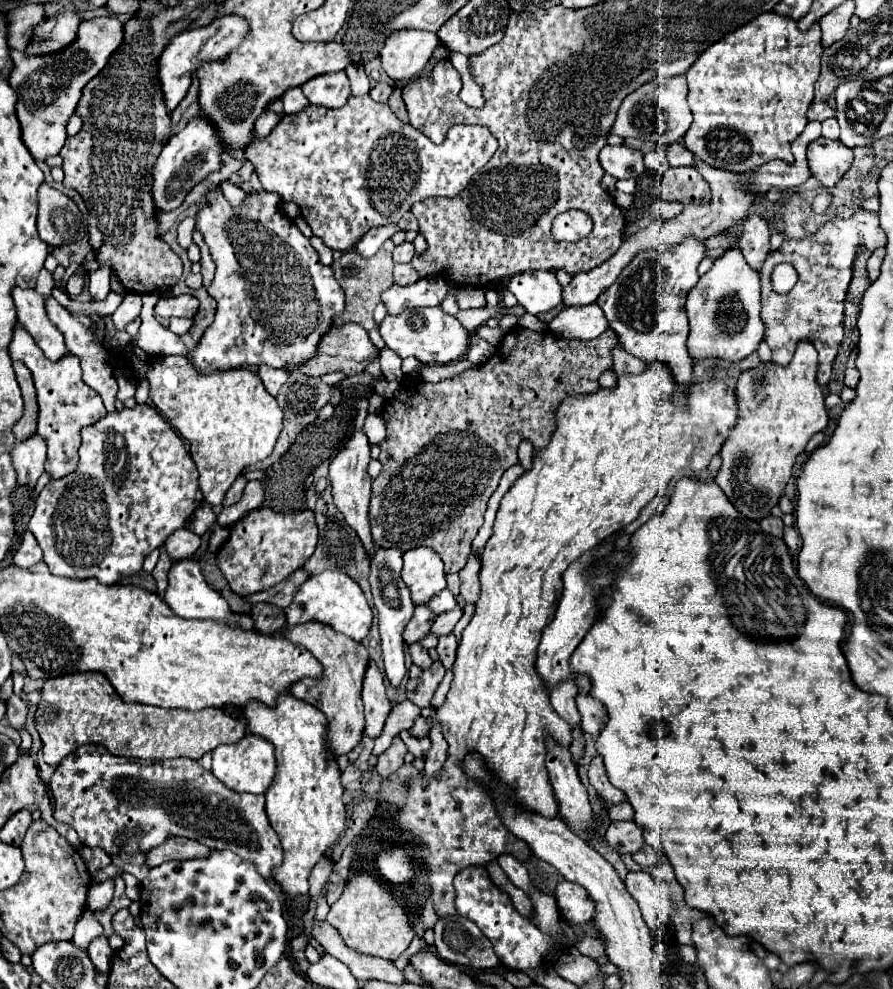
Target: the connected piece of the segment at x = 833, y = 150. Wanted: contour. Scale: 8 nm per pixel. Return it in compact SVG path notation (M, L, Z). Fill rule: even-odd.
M818 137L808 145L810 171L824 187L834 187L846 175L852 161L854 153L842 141Z

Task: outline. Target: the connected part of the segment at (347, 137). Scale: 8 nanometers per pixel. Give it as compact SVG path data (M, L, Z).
M400 89L392 91L388 105L376 103L370 95L350 97L340 109L308 105L300 113L284 115L264 139L254 139L246 149L246 159L254 165L262 187L280 193L284 201L294 201L312 233L330 249L352 249L372 227L398 223L416 201L428 197L456 197L466 189L472 175L490 161L498 147L496 137L480 125L454 125L448 131L446 141L434 145L422 131L406 125L408 115Z

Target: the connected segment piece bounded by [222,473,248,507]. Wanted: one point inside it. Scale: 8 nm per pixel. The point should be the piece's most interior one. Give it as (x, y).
(234, 493)

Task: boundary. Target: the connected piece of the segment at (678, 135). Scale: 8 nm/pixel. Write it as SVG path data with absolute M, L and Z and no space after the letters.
M684 75L666 77L666 79L654 77L652 81L644 83L644 87L636 89L632 95L628 95L622 101L622 105L618 109L618 117L612 127L612 133L616 133L624 139L626 137L648 139L658 145L670 145L674 141L680 141L692 123L692 113L686 103L686 93L688 93L688 89L684 83Z

